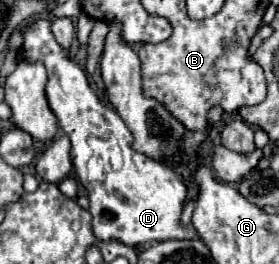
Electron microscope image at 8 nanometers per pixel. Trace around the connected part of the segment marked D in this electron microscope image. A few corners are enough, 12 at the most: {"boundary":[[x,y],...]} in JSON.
{"boundary":[[28,27],[48,69],[94,237],[128,247],[196,237],[174,169],[132,149],[56,43]]}

